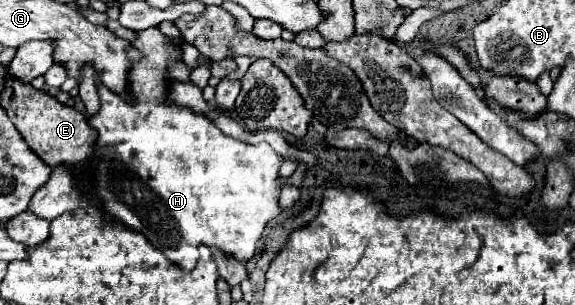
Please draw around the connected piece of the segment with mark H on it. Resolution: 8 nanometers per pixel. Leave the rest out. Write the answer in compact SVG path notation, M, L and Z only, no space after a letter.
M151 26L151 28L147 28L147 30L135 32L135 40L131 42L131 46L137 48L143 58L129 64L129 74L127 74L127 78L129 78L129 80L127 80L127 94L129 94L129 98L123 98L123 96L115 94L113 90L101 86L101 80L97 78L97 94L99 94L101 106L99 106L99 112L93 114L93 116L89 116L89 120L87 120L89 126L93 126L93 128L97 130L97 134L99 134L99 136L97 136L97 142L95 142L95 146L93 146L93 160L87 160L87 162L85 162L85 164L87 164L87 172L91 172L91 184L87 184L89 190L79 190L79 188L81 188L81 186L77 186L77 176L79 176L79 172L77 172L75 168L67 166L67 164L61 164L61 166L55 166L55 168L53 168L53 172L51 172L51 176L49 176L49 182L45 182L45 186L41 186L41 190L37 190L37 194L31 198L29 210L31 210L33 214L37 214L39 218L53 220L53 218L61 216L63 212L99 204L109 216L113 216L113 218L117 218L119 222L125 222L125 226L129 226L129 228L133 228L133 230L145 234L153 246L157 246L171 262L179 264L179 266L181 266L183 270L187 270L187 272L193 270L195 264L197 264L197 244L217 246L219 250L231 254L233 258L237 258L237 260L241 260L241 262L247 262L247 260L257 252L257 242L259 242L259 238L263 236L265 226L267 226L267 224L279 214L279 210L281 210L281 208L279 208L279 190L281 190L281 184L277 184L277 176L279 176L277 172L279 172L279 166L281 166L279 156L277 156L275 150L273 150L269 144L265 144L265 142L261 142L261 144L245 144L245 142L241 142L241 140L235 140L235 138L223 134L205 114L197 114L197 112L193 112L193 110L189 110L189 108L185 108L185 106L177 106L175 102L169 102L169 90L171 90L169 60L171 60L171 58L181 60L181 54L183 54L183 52L181 52L181 48L177 48L177 46L171 42L171 38L167 38L167 36L159 30L159 26Z

